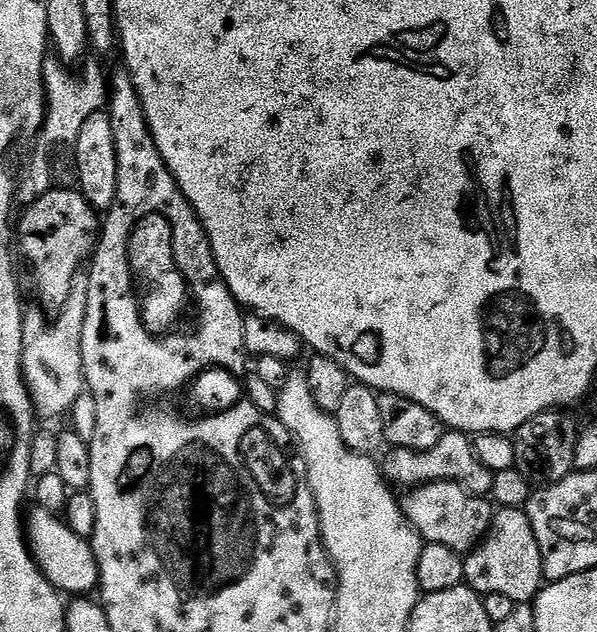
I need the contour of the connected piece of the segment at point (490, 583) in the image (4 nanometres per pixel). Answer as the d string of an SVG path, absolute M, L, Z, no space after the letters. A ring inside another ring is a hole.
M524 509L495 510L487 537L464 557L464 579L481 595L510 595L510 599L518 603L528 603L535 598L545 584L544 560L534 527Z

